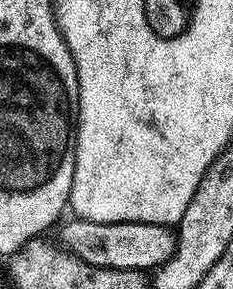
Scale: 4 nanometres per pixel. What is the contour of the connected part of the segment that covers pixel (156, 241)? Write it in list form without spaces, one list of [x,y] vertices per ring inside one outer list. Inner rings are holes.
[[[81,217],[74,221],[64,228],[62,241],[79,258],[94,266],[151,272],[164,266],[177,249],[177,234],[171,226],[148,222],[90,222]]]

